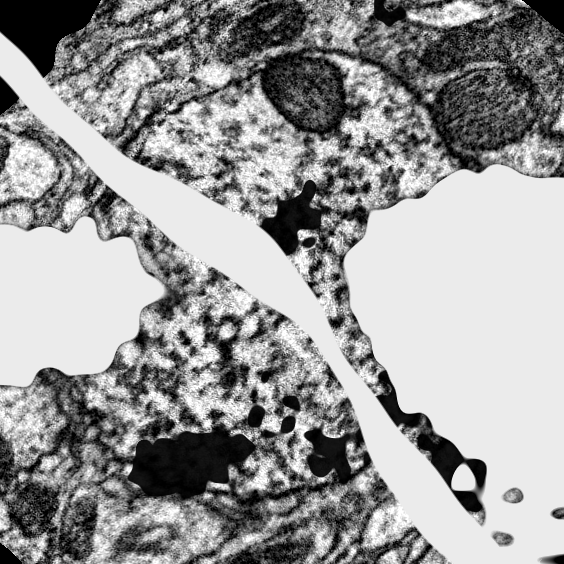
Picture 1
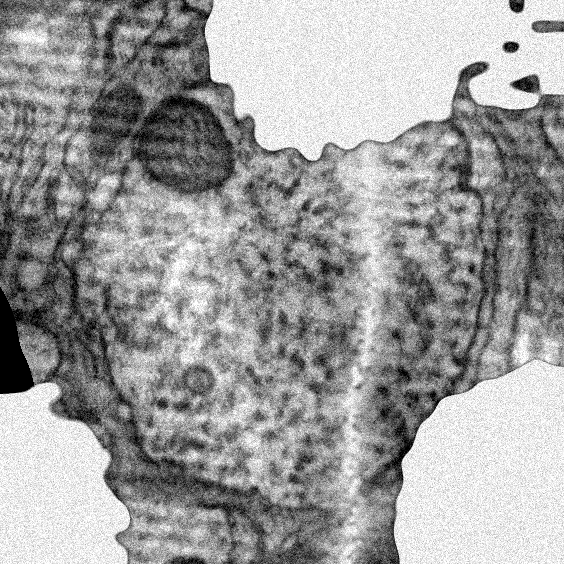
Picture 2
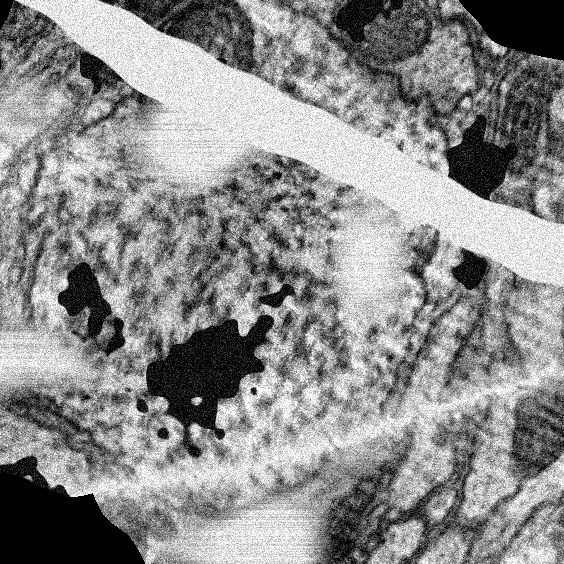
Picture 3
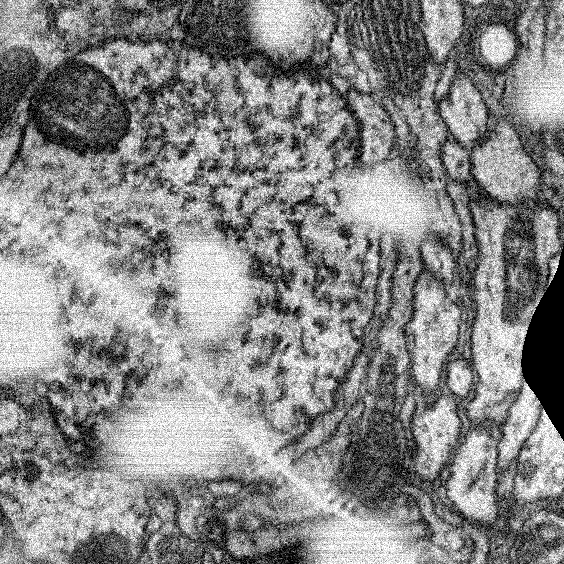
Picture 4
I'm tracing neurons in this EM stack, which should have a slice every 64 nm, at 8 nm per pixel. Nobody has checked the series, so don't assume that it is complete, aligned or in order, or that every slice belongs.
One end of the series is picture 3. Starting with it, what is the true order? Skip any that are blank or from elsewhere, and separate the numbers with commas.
3, 2, 4, 1

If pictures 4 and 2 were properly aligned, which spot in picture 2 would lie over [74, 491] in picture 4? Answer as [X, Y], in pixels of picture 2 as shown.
[158, 516]

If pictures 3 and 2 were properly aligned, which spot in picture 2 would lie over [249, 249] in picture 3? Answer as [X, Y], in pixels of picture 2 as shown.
[298, 265]

